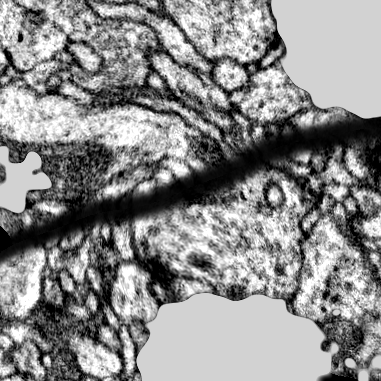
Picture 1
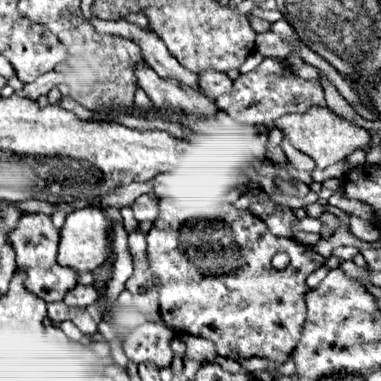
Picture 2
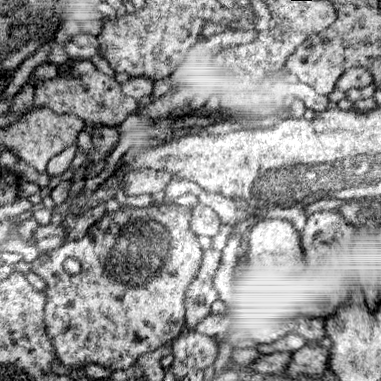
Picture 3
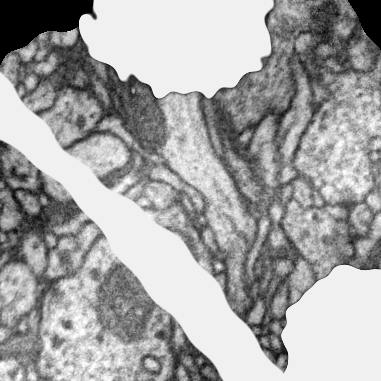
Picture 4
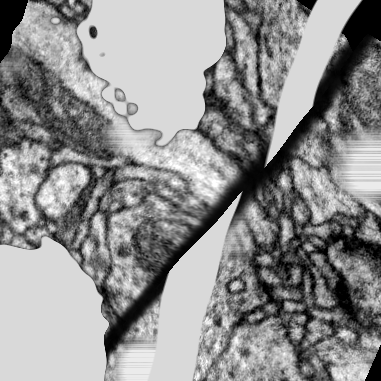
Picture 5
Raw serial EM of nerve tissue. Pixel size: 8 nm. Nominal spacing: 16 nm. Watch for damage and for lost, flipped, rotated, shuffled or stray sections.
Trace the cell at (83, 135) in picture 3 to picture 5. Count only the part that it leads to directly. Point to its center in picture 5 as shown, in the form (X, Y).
(284, 182)

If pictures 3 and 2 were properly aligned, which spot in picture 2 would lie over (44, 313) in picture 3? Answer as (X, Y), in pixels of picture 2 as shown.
(305, 313)

